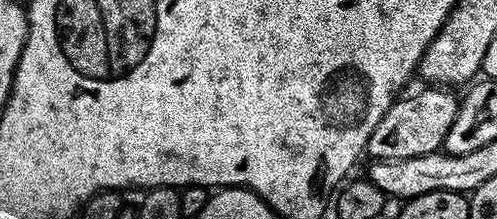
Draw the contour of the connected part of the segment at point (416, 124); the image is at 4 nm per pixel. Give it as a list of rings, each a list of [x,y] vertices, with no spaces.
[[[424,87],[421,93],[413,97],[401,96],[392,102],[392,106],[378,119],[378,127],[368,140],[367,156],[372,161],[397,161],[410,159],[418,155],[437,152],[443,146],[446,135],[456,118],[458,97],[448,87]]]

